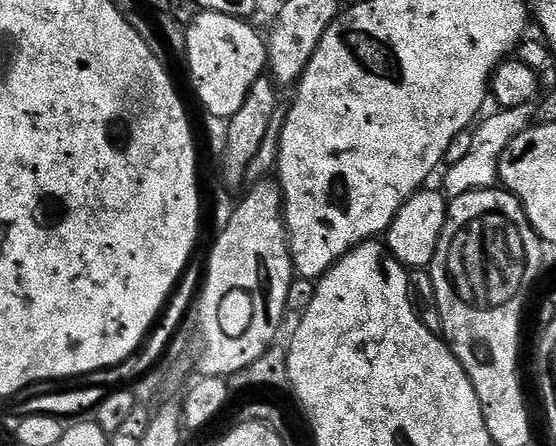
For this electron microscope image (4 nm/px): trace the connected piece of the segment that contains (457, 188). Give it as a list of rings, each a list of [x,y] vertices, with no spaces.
[[[531,105],[499,109],[494,112],[491,114],[488,112],[474,126],[473,144],[469,146],[469,152],[458,163],[446,166],[447,174],[443,177],[441,189],[448,198],[454,199],[478,189],[492,188],[499,181],[499,164],[501,155],[505,155],[505,147],[509,147],[509,143],[513,143],[513,139],[517,139],[517,135],[524,133],[533,121]]]

